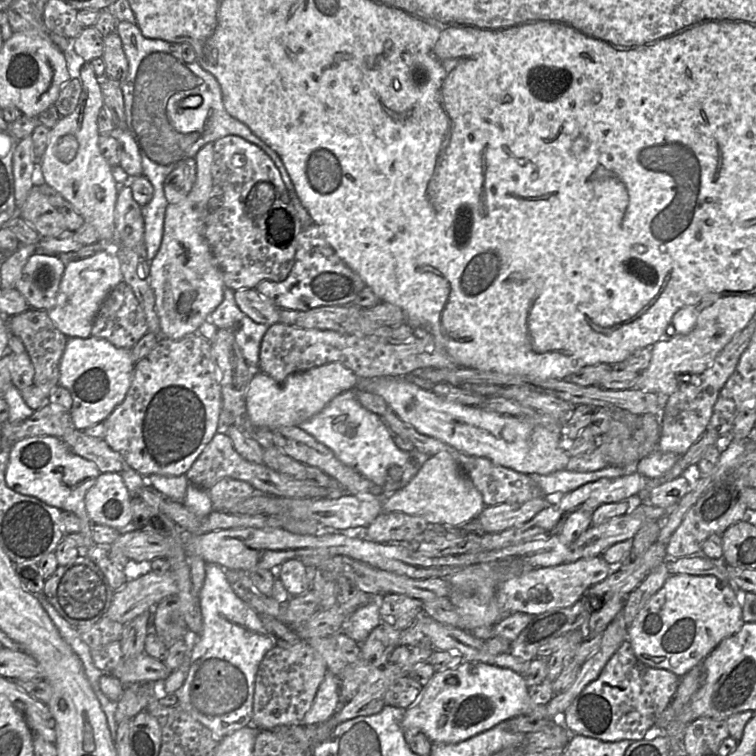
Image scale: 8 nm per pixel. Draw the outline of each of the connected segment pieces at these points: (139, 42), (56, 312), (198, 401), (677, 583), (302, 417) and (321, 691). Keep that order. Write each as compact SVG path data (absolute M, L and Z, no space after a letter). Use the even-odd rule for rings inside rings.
M117 22L116 32L128 61L128 74L120 87L124 97L126 128L133 137L142 160L142 174L153 186L153 197L141 207L144 219L146 260L156 256L163 238L165 211L168 205L164 181L179 163L195 158L207 143L227 135L239 136L261 148L278 168L286 188L295 191L280 156L257 137L244 123L225 109L218 81L197 61L188 63L180 54L180 44L143 36L136 23Z
M106 249L87 258L70 259L65 262L56 304L48 311L48 315L68 338L88 338L103 301L123 280L120 262L117 254L110 254Z
M198 332L180 339L159 336L151 352L136 363L125 399L104 420L104 440L142 476L179 476L188 472L206 445L220 430L221 412L220 372L211 342Z
M670 575L627 629L635 656L645 665L683 676L744 624L740 593L715 576Z
M330 362L276 381L265 373L255 373L246 394L246 411L252 424L274 429L280 426L299 426L318 414L335 396L357 387L358 376L338 362Z
M328 671L320 683L301 724L313 725L329 719L340 707L339 678Z

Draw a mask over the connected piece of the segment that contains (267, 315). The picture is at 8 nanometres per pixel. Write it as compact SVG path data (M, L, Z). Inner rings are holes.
M255 288L236 290L234 298L239 309L253 321L267 325L279 323L279 312L284 309L260 295Z

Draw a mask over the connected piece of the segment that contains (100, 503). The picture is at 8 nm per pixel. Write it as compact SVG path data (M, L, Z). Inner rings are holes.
M101 472L85 496L89 518L95 524L103 524L120 531L130 527L132 521L131 493L118 472Z

